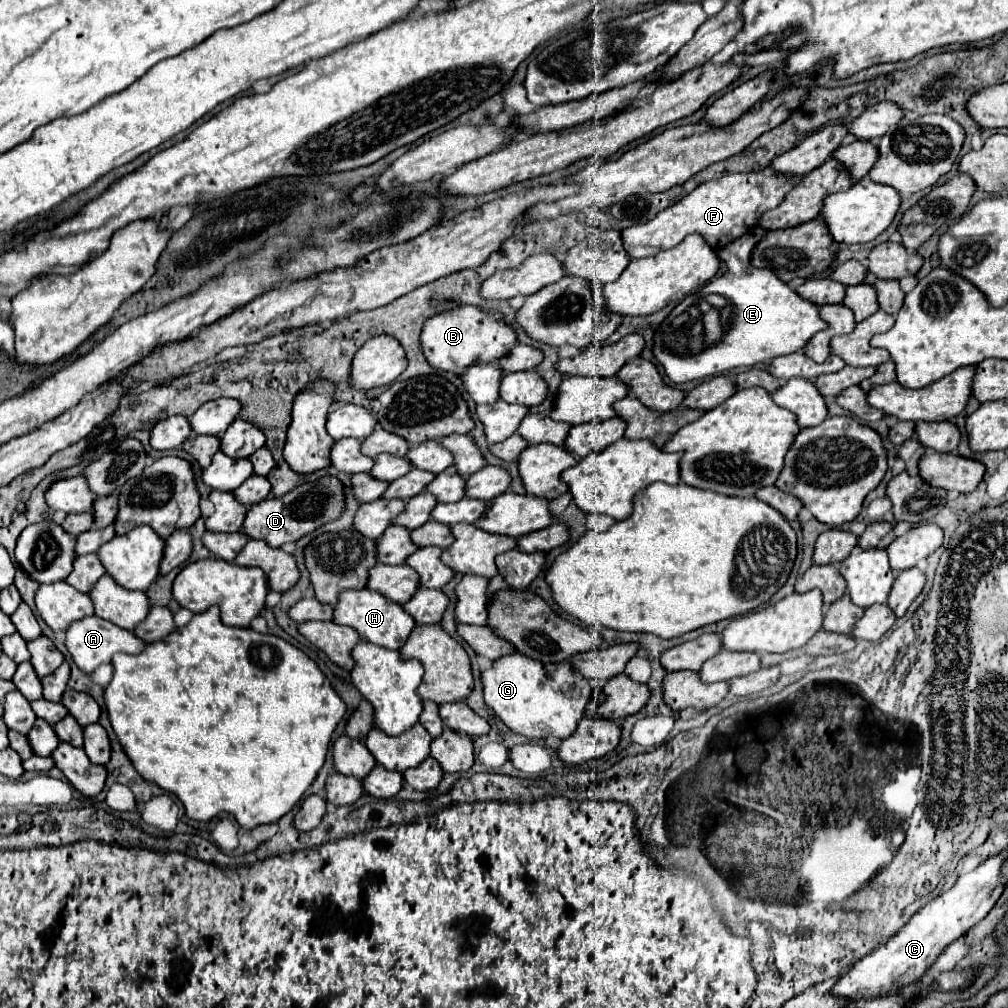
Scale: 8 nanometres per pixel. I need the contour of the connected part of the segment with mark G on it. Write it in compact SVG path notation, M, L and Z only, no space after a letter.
M511 653L493 661L493 665L481 673L481 679L485 705L513 733L529 739L545 739L547 735L557 739L569 737L593 695L593 685L575 675L569 661L543 665L519 653Z

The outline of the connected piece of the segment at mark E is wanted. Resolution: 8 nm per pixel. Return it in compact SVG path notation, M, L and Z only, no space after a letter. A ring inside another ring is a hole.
M749 267L741 273L725 271L721 277L709 281L699 293L683 299L667 319L657 327L653 337L653 357L663 365L665 375L673 383L687 383L693 379L705 379L721 375L727 369L735 367L753 367L761 361L775 359L779 355L795 353L805 347L805 343L827 323L819 317L819 309L801 299L789 285L785 285L777 275L765 269ZM775 287L777 293L775 293ZM705 295L725 295L731 303L729 313L721 317L721 327L717 333L707 331L703 323L701 301ZM691 339L699 339L695 347L689 347Z

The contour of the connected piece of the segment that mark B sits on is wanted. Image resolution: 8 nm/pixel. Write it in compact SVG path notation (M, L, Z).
M459 305L453 311L427 319L419 335L419 345L427 363L439 371L457 375L463 375L463 371L475 363L489 363L507 355L515 343L517 339L511 327L507 327L503 321L493 321L485 311L471 305Z

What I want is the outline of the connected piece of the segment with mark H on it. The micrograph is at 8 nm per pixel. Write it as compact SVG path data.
M359 589L359 591L341 591L337 605L333 609L333 623L337 625L349 625L353 627L361 639L397 651L405 645L411 629L415 627L413 619L405 615L403 607L397 603L389 603L381 593L369 591L369 589Z

